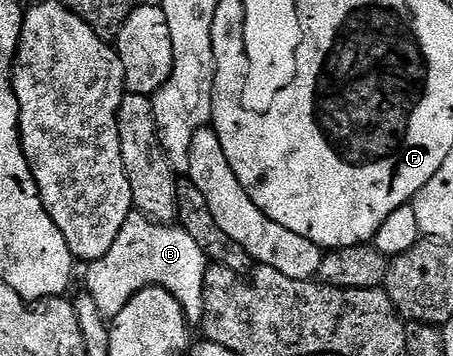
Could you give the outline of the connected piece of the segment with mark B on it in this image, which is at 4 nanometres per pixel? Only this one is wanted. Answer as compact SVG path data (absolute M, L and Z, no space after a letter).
M134 212L127 216L127 220L123 220L123 228L119 228L119 236L115 236L115 244L111 244L111 252L107 252L107 256L99 260L88 263L86 270L89 271L85 274L84 289L95 300L101 315L107 320L112 320L115 316L119 316L119 312L123 312L125 305L140 290L148 286L158 286L171 292L171 296L179 300L185 313L186 323L197 324L203 316L203 284L206 269L207 256L203 248L199 248L199 244L195 244L195 240L191 240L191 236L187 236L187 232L181 229L180 225L154 222L145 214Z

